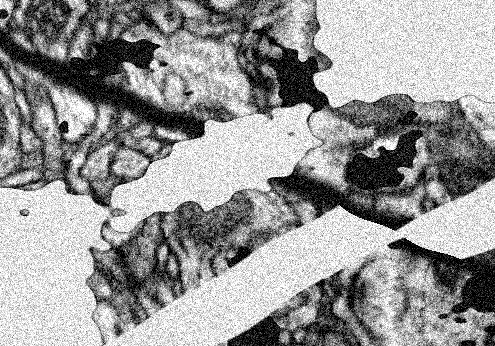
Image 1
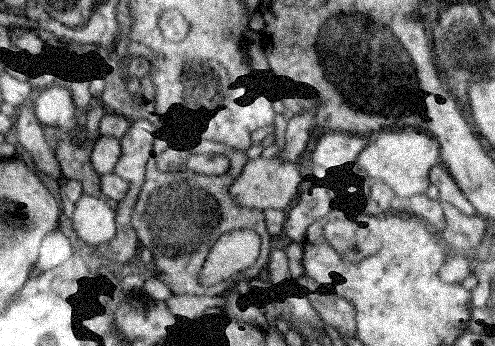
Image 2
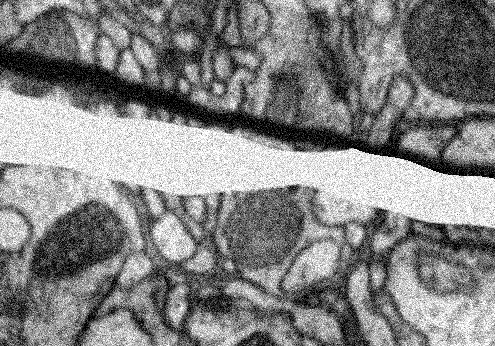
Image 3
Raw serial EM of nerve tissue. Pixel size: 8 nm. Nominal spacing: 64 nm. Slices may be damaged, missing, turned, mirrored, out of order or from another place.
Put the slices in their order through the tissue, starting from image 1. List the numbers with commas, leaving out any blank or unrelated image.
1, 2, 3

